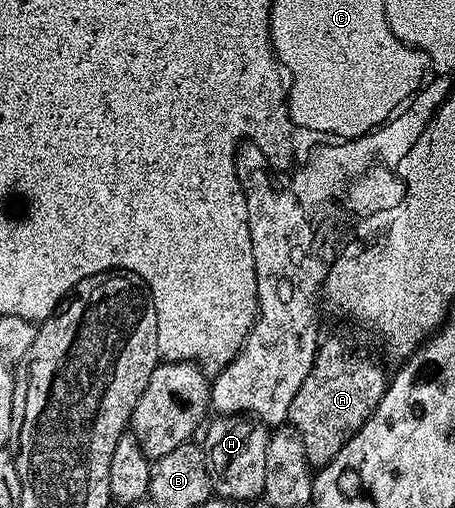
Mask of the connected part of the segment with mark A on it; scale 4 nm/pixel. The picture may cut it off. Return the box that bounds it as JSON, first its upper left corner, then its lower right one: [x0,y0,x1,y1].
[288,336,388,469]

